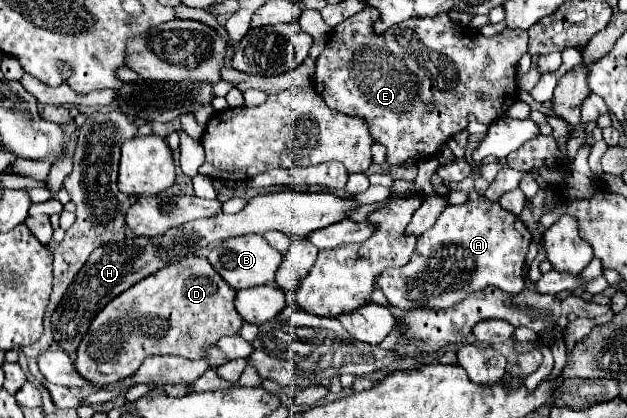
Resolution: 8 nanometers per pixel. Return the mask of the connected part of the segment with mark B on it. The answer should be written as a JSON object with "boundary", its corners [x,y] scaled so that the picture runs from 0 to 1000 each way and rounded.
{"boundary":[[[392,560],[383,569],[364,569],[364,574],[338,589],[335,608],[332,608],[332,627],[357,665],[357,675],[364,675],[364,684],[370,684],[373,694],[383,694],[383,689],[402,689],[402,684],[434,675],[440,660],[440,646],[450,632],[450,608],[443,598],[437,598],[421,574],[421,565],[415,565],[415,560],[396,565]]]}

